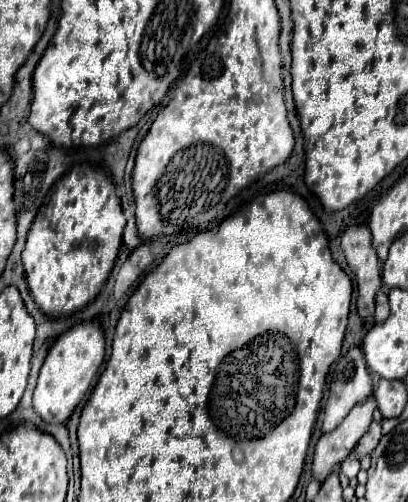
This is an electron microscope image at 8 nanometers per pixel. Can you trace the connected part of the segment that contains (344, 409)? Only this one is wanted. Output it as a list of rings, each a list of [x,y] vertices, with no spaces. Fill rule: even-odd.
[[[352,347],[338,359],[334,375],[336,377],[330,385],[330,397],[324,407],[322,433],[334,431],[344,421],[348,411],[374,391],[374,381],[366,361],[362,359],[360,347]]]

